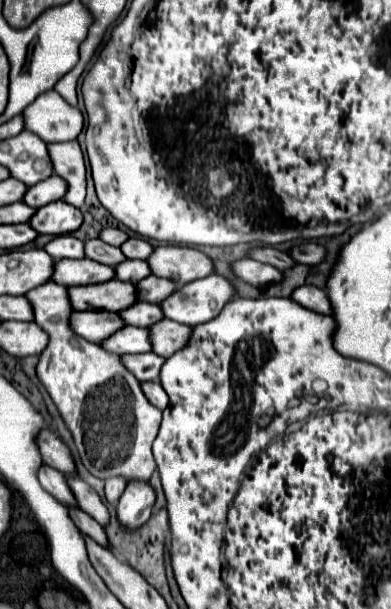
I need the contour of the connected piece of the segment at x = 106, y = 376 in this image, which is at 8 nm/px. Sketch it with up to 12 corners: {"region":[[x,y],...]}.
{"region":[[67,288],[25,294],[37,378],[95,478],[147,482],[161,410],[69,328]]}

